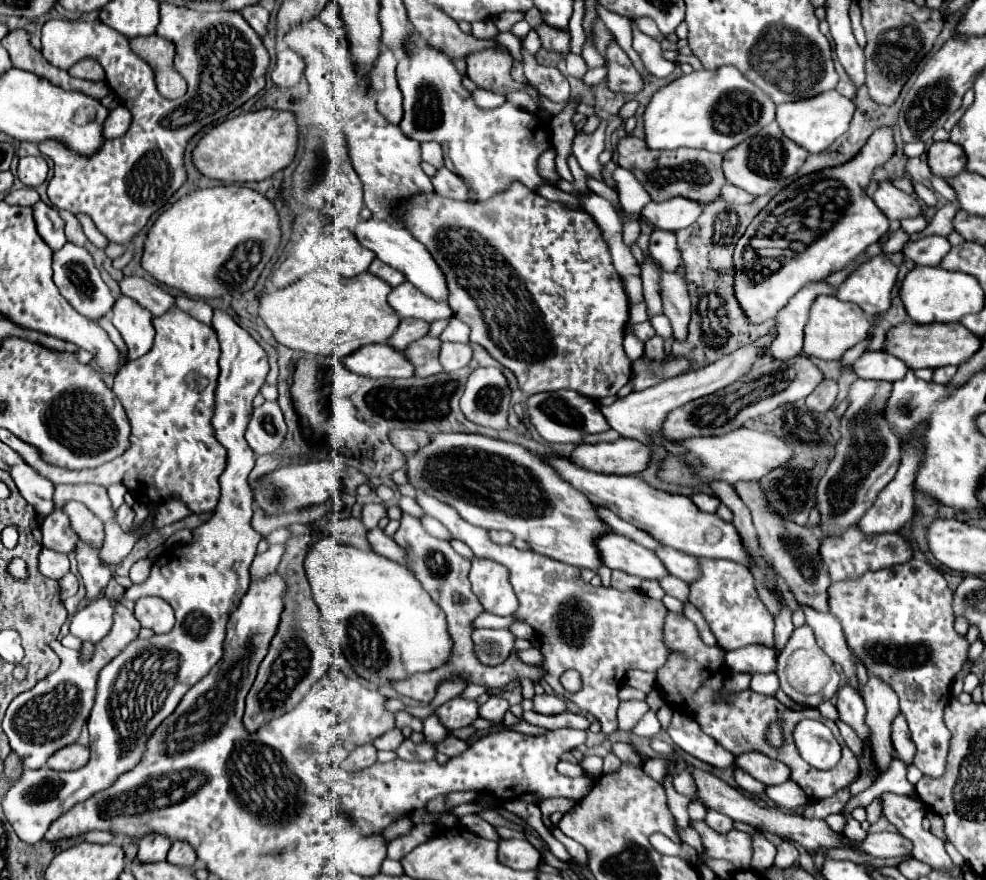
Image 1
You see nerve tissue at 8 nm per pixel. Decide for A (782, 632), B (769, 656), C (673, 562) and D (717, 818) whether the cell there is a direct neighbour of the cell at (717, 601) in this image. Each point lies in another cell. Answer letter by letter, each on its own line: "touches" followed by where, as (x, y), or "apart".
A: touches (773, 632)
B: touches (750, 644)
C: touches (699, 572)
D: apart

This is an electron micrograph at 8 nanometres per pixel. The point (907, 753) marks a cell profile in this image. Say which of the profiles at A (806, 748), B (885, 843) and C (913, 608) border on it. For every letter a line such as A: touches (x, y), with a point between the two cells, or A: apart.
A: apart
B: apart
C: touches (910, 735)

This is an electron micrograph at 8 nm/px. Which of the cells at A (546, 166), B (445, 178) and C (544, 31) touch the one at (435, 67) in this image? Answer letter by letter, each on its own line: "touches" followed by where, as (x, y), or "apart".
A: touches (538, 168)
B: touches (464, 184)
C: apart

